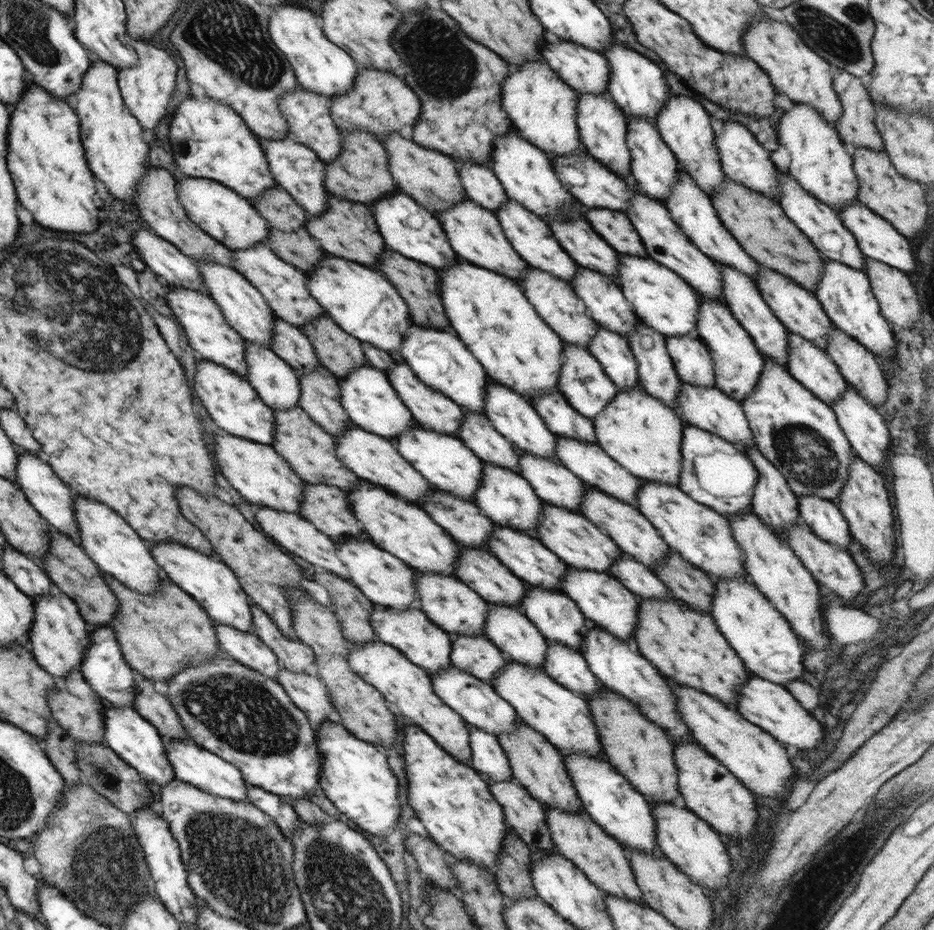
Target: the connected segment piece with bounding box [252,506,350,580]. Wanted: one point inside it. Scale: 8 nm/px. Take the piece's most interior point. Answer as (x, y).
(292, 533)

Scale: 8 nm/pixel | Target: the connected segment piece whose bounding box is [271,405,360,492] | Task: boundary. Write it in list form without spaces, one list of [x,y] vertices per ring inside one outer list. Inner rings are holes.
[[[296,405],[286,410],[273,410],[273,417],[277,432],[271,446],[304,482],[334,485],[346,492],[359,483],[360,478],[337,457],[336,438],[314,423],[302,408]]]

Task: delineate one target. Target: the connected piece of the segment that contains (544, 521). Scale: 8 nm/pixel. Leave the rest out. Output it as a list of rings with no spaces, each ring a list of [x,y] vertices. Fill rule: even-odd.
[[[544,503],[537,528],[540,542],[574,568],[610,574],[609,568],[623,554],[623,550],[604,531],[584,515],[566,508],[556,508]]]

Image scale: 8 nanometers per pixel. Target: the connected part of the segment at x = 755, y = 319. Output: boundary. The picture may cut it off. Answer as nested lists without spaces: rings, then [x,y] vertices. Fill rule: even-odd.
[[[716,263],[716,265],[722,275],[725,304],[729,306],[736,320],[740,322],[746,329],[746,332],[753,338],[757,349],[764,356],[772,358],[774,362],[784,365],[784,368],[788,370],[788,330],[774,316],[772,309],[766,304],[763,296],[759,293],[757,285],[748,275],[722,263]]]

